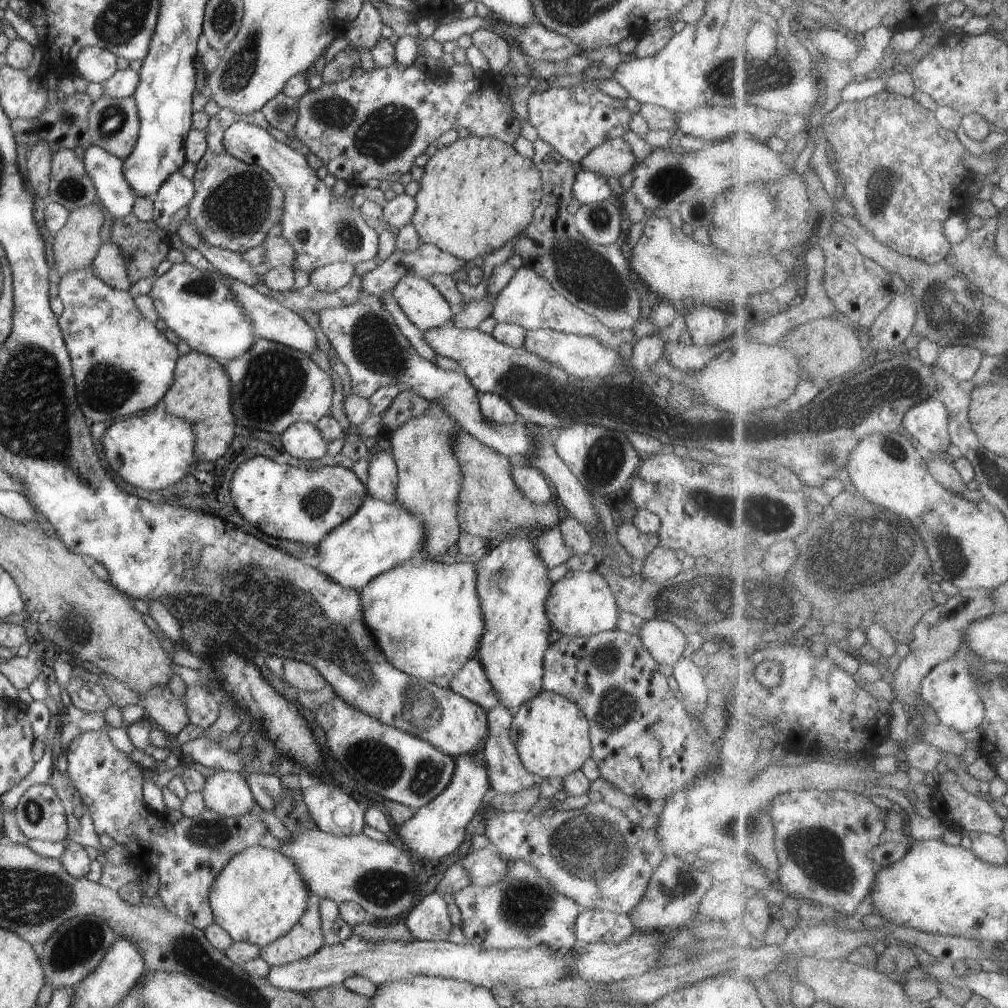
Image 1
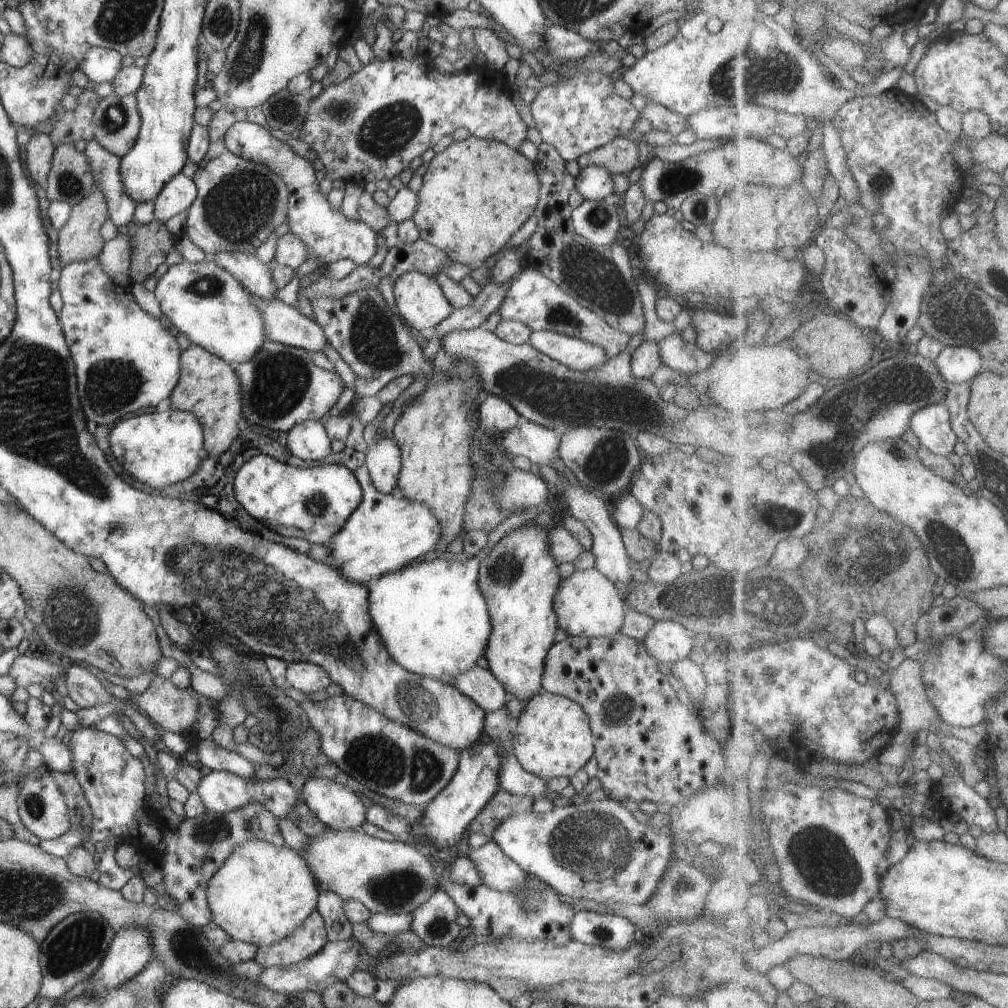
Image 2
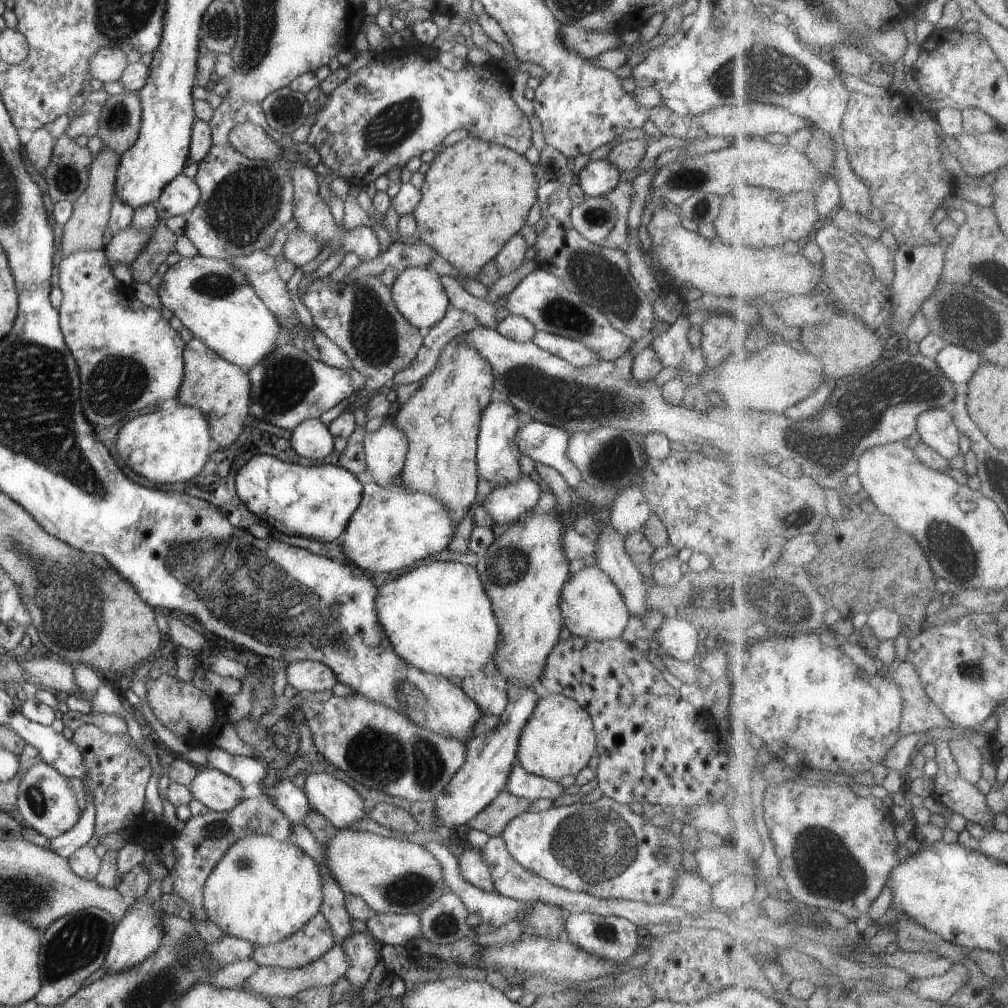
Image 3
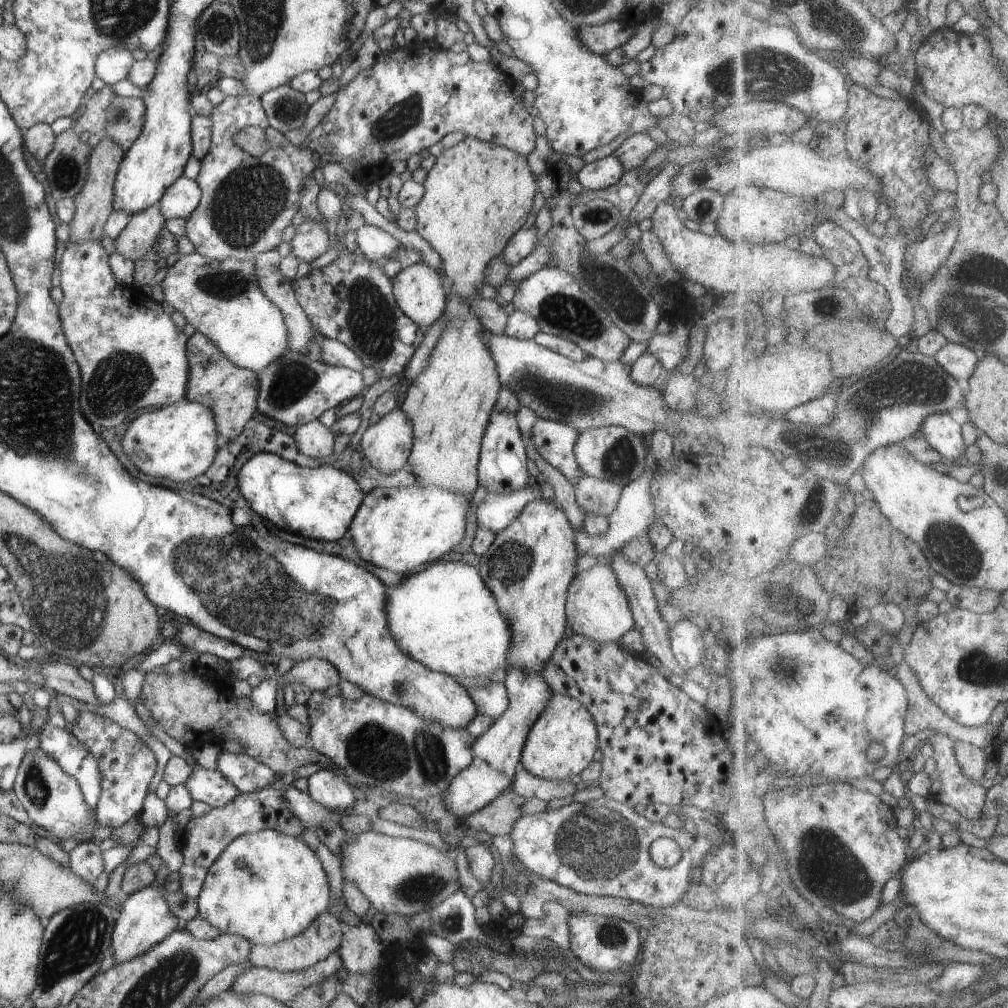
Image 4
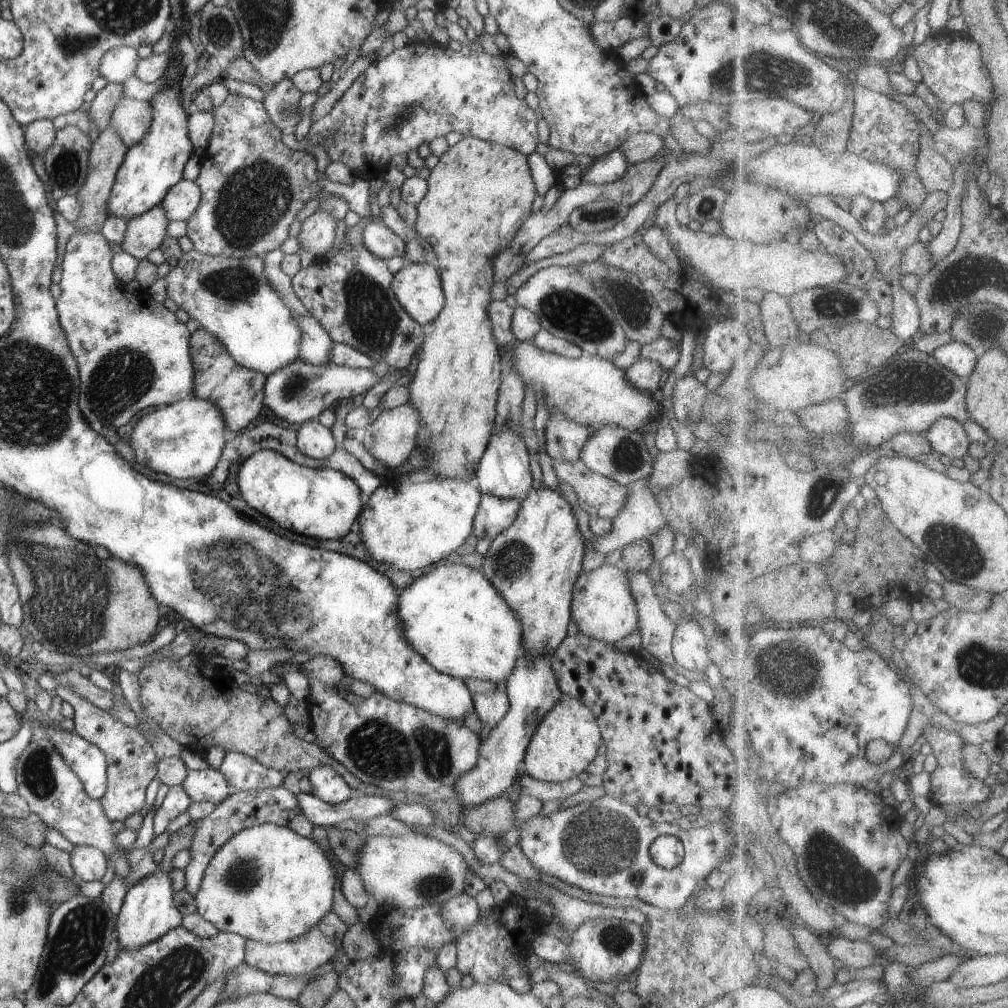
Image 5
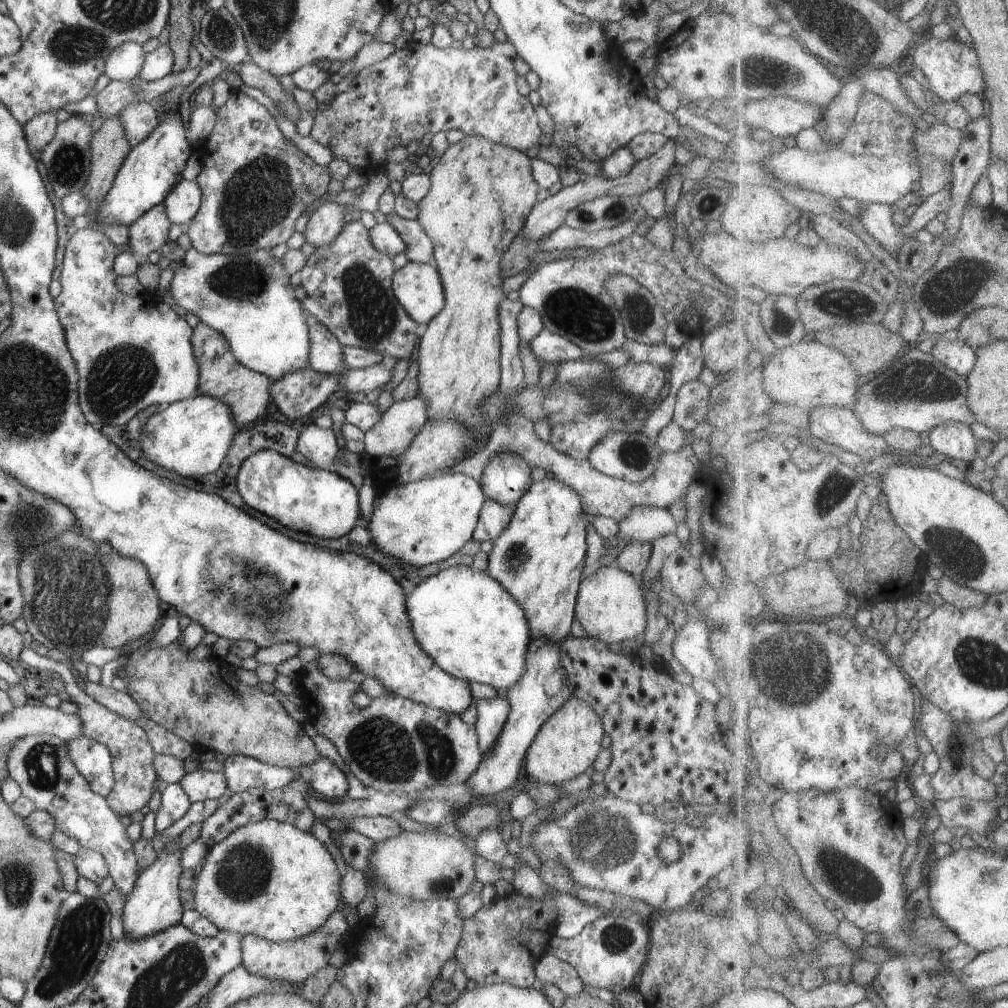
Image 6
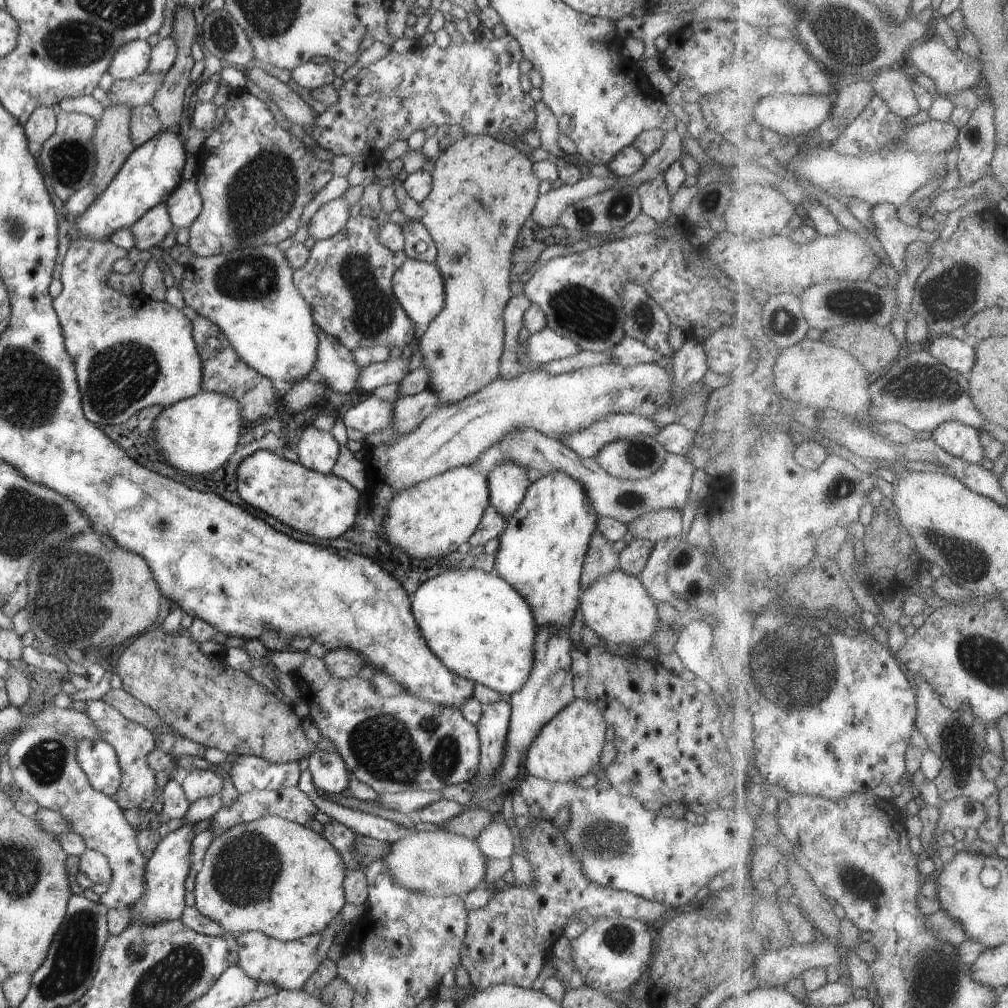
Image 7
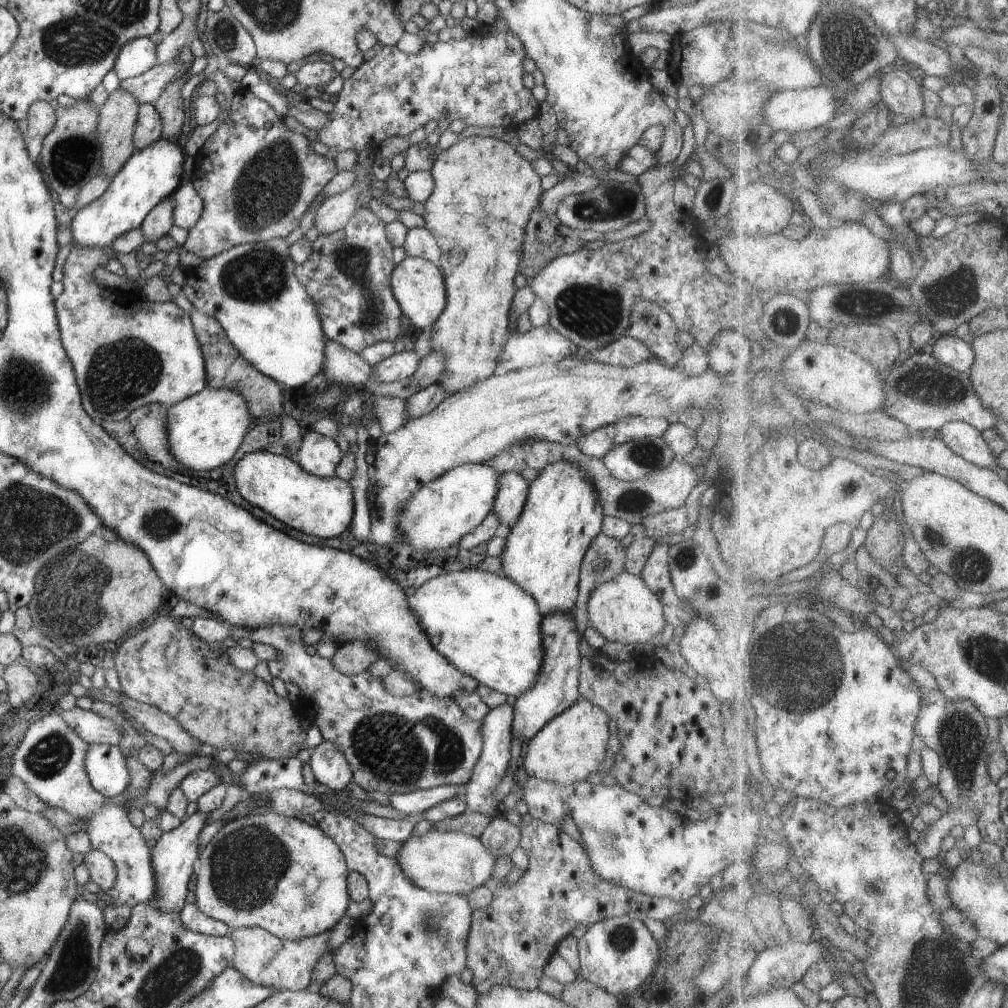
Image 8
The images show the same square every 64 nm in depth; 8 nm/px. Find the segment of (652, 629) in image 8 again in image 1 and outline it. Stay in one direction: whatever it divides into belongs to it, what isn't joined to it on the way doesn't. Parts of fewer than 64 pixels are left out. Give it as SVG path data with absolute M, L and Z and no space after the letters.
M594 569L589 572L570 570L560 580L552 584L548 600L544 604L548 622L554 630L564 636L591 637L600 632L608 632L617 628L620 610L616 606L616 598L604 580Z

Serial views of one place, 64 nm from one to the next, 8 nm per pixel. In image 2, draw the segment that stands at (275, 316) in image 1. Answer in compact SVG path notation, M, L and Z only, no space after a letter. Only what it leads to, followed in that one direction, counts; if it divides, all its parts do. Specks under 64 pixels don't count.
M250 294L254 298L254 304L256 308L264 314L264 320L266 320L266 338L268 341L274 341L286 346L296 347L304 349L306 352L313 354L326 348L326 336L324 331L315 320L310 320L306 316L302 315L298 307L290 306L280 300L262 300L254 294Z

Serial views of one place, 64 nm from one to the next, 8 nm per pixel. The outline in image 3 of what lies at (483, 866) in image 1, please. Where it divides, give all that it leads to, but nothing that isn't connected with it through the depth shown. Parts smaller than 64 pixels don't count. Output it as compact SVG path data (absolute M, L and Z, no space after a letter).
M490 837L485 846L478 849L478 852L482 852L482 856L486 858L486 862L490 864L490 878L492 878L492 882L494 882L494 890L501 895L522 901L526 907L531 907L534 902L550 902L554 904L554 906L562 908L567 914L592 913L605 917L620 917L633 922L638 930L643 933L649 924L654 925L670 922L668 918L668 916L670 916L670 914L668 914L669 906L664 906L664 903L650 905L622 899L602 900L595 896L590 896L590 894L580 894L577 892L570 892L570 890L564 890L564 888L558 888L558 886L554 886L554 884L550 884L543 878L536 876L533 872L522 868L522 866L510 856L510 852L507 850L508 848L506 848L506 845L502 842L502 838Z

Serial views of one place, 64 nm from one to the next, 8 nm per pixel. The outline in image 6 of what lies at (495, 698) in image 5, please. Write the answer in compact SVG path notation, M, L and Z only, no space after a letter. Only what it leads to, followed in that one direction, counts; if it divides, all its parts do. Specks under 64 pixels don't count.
M498 695L492 699L476 699L477 721L475 724L478 734L480 752L488 754L492 746L496 746L496 738L500 738L500 730L510 714L510 703L507 698Z

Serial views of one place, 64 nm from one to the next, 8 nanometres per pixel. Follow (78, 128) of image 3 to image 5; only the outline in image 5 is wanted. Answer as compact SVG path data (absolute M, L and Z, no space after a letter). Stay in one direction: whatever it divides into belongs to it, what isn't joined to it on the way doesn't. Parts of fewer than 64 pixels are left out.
M108 83L99 90L90 102L90 110L88 111L90 128L96 126L99 133L104 132L110 122L110 112L114 106L118 106L116 102L120 102L120 98L123 97L124 86L122 83Z

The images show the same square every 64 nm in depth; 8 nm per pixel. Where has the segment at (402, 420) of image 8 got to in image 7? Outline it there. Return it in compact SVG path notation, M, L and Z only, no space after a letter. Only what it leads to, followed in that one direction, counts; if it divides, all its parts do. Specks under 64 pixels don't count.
M374 394L364 395L346 407L341 418L346 428L360 430L366 437L394 424L394 403L385 402Z

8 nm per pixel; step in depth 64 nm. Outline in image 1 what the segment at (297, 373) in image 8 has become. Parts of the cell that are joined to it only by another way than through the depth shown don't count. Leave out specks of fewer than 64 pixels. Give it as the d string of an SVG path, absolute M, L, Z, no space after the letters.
M186 262L173 264L156 279L148 296L154 302L158 318L167 328L175 332L190 350L210 358L218 358L221 362L238 358L258 338L248 314L242 312L242 304L230 290L224 273L202 272Z

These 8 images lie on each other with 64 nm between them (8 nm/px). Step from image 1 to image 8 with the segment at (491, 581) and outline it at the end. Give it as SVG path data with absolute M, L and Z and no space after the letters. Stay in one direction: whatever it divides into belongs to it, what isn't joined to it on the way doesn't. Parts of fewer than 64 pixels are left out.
M562 460L562 462L546 465L529 485L524 510L520 518L517 518L516 524L510 527L503 552L499 557L502 562L502 575L530 593L542 617L556 614L556 612L573 613L579 593L581 562L592 540L601 533L604 517L602 504L598 500L598 492L590 476L584 474L582 468L576 464Z

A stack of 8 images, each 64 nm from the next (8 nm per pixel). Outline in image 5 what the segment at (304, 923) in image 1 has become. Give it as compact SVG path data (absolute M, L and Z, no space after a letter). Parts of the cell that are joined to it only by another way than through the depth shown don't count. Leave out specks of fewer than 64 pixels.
M331 910L324 915L320 924L313 926L306 934L288 942L266 944L246 939L245 963L268 974L306 976L310 972L315 972L322 964L333 960L334 954L341 947L341 939L346 929L346 924Z

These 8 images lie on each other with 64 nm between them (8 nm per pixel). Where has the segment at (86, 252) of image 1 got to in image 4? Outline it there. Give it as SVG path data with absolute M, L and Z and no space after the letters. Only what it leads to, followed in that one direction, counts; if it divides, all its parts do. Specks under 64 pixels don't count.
M102 135L98 146L94 146L89 158L88 174L84 188L74 199L75 216L68 223L70 229L69 242L86 242L86 240L102 240L104 225L108 216L112 214L114 202L114 181L120 161L124 158L124 151L112 138Z

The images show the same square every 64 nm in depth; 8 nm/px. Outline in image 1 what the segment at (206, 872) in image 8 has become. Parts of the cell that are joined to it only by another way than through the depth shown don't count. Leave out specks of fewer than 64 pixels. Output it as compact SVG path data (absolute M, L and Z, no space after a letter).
M248 846L235 854L216 876L209 892L214 923L226 930L233 942L244 941L259 948L288 934L313 898L294 862L262 846Z

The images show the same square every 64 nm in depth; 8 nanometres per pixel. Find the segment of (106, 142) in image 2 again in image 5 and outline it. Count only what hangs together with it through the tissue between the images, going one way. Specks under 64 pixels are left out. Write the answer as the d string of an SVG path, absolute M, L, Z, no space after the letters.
M130 97L120 98L110 112L108 128L112 128L122 142L130 148L144 138L148 126L152 124L152 106L148 101L139 101Z

